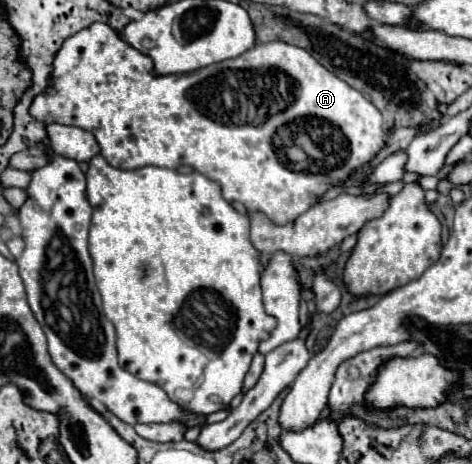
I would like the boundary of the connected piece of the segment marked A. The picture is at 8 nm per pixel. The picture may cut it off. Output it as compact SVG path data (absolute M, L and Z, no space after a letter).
M94 23L82 31L78 31L76 35L68 37L62 45L62 49L56 53L54 59L54 73L52 73L52 85L44 95L38 95L30 107L30 115L38 121L44 123L64 123L64 125L76 125L80 129L90 131L96 141L100 143L100 153L104 155L104 159L118 169L138 169L144 165L156 165L156 167L168 167L168 169L176 169L180 165L188 165L192 167L196 173L208 177L210 181L216 181L222 189L222 197L228 203L242 203L248 211L262 211L266 213L274 223L286 223L286 221L294 221L294 217L298 217L300 213L304 213L306 209L310 209L318 197L334 187L340 185L350 171L354 171L358 165L370 161L386 143L388 133L382 129L382 115L380 111L362 97L362 93L358 93L354 87L350 87L348 83L344 83L342 79L338 79L334 73L330 73L326 67L322 67L310 53L306 53L304 49L298 49L294 45L286 45L282 41L272 41L272 43L260 43L254 45L252 49L248 49L246 53L234 57L234 59L226 59L214 65L208 65L204 69L198 69L194 73L184 73L184 75L164 75L164 77L156 77L152 73L152 61L150 57L138 53L134 47L126 45L118 33L114 33L108 25L102 23Z

